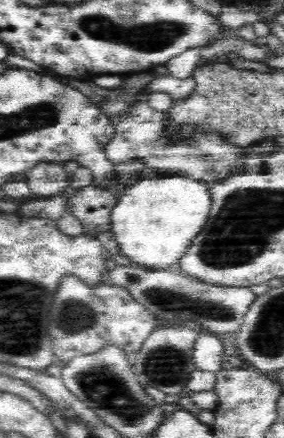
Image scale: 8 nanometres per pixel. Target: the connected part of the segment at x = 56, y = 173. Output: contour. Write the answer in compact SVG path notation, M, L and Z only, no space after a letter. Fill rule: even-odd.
M39 162L28 169L23 177L26 178L32 193L38 197L50 198L65 191L71 183L71 175L65 164L57 162Z

